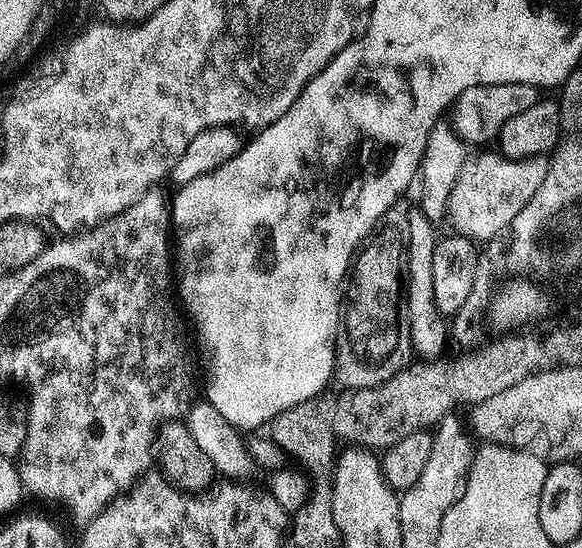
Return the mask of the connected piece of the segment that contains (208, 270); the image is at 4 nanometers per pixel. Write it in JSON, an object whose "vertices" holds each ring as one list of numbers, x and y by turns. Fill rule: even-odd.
{"vertices":[[352,41,352,42,349,42,349,43,347,43,347,44,346,44,346,45,345,45,345,46,344,46,344,48,343,48,343,49,342,49,342,50,340,50,340,51,339,51,339,52,338,52,338,53,337,53,337,54,336,54,336,56,334,56,334,57,333,57,333,59,331,59,331,61,329,61,329,65,328,65,328,69,329,69,329,98,321,98,321,114,297,114,297,106,305,106,305,98,304,98,304,96,303,96,303,95,302,95,302,94,300,94,300,95,299,95,299,97,297,97,297,99,296,99,296,100,295,100,295,104,291,104,291,108,287,108,287,112,283,112,283,116,279,116,279,120,275,120,275,121,274,121,274,122,273,122,273,123,272,123,272,124,270,124,270,125,269,125,269,126,265,126,265,127,264,127,264,128,262,128,262,129,261,129,261,130,259,130,259,131,256,131,256,133,254,133,254,134,253,134,253,135,252,135,252,137,250,137,250,138,253,138,253,139,251,139,251,140,250,140,250,142,249,142,249,139,248,139,248,141,246,141,246,142,245,142,245,143,244,143,244,145,242,145,242,148,241,148,241,150,240,150,240,151,239,151,239,153,237,153,237,155,235,155,235,157,234,157,234,158,232,158,232,159,231,159,231,160,227,160,227,164,223,164,223,165,222,165,222,166,220,166,220,168,219,168,219,169,217,169,217,171,215,171,215,172,214,172,214,173,213,173,213,174,208,174,208,175,207,175,207,176,199,176,199,177,198,177,198,178,196,178,196,179,195,179,195,180,191,180,191,181,190,181,190,182,189,182,189,183,188,183,188,184,187,184,187,185,185,185,185,186,183,186,183,187,180,187,180,189,178,189,178,190,177,190,177,191,176,191,176,193,177,193,177,195,175,195,175,196,174,196,174,198,173,198,173,200,172,200,172,198,171,198,171,226,172,226,172,230,171,230,171,234,172,234,172,237,173,237,173,238,174,238,174,239,175,239,175,270,176,270,176,273,177,273,177,270,178,270,178,272,179,272,179,273,181,273,181,283,179,283,179,284,178,284,178,286,177,286,177,283,176,283,176,286,175,286,175,290,176,290,176,293,177,293,177,294,178,294,178,295,179,295,179,302,180,302,180,305,181,305,181,306,182,306,182,307,183,307,183,310,184,310,184,313,185,313,185,310,186,310,186,312,187,312,187,313,189,313,189,318,190,318,190,320,191,320,191,321,193,321,193,326,194,326,194,328,195,328,195,329,197,329,197,342,198,342,198,344,199,344,199,345,201,345,201,354,202,354,202,356,203,356,203,357,205,357,205,394,204,394,204,397,205,397,205,398,206,398,206,399,207,399,207,400,208,400,208,401,209,401,209,402,210,402,210,404,212,404,212,405,213,405,213,407,214,407,214,408,216,408,216,409,217,409,217,410,218,410,218,412,220,412,220,414,222,414,222,415,223,415,223,417,224,417,224,418,226,418,226,420,228,420,228,421,229,421,229,423,230,423,230,424,231,424,231,425,232,425,232,426,236,426,236,427,237,427,237,429,238,429,238,431,241,431,241,432,253,432,253,431,254,431,254,430,255,430,255,428,256,428,256,426,257,426,257,425,261,425,261,424,263,424,263,423,264,423,264,422,267,422,267,421,270,421,270,420,271,420,271,419,272,419,272,418,274,418,274,417,275,417,275,415,277,415,277,414,282,414,282,413,283,413,283,411,285,411,285,410,286,410,286,409,287,409,287,408,291,408,291,407,292,407,292,406,294,406,294,405,295,405,295,404,299,404,299,403,300,403,300,402,302,402,302,401,303,401,303,400,307,400,307,399,308,399,308,398,315,398,315,397,318,397,318,395,320,395,320,394,321,394,321,393,322,393,322,391,324,391,324,390,321,390,321,389,323,389,323,388,324,388,324,386,325,386,325,385,327,385,327,384,328,384,328,382,329,382,329,378,330,378,330,382,331,382,331,379,332,379,332,378,333,378,333,377,334,377,334,374,335,374,335,367,336,367,336,341,337,341,337,335,338,335,338,333,339,333,339,323,340,323,340,322,341,322,341,321,342,321,342,318,343,318,343,294,342,294,342,290,343,290,343,283,344,283,344,282,345,282,345,281,346,281,346,278,347,278,347,275,348,275,348,273,349,273,349,271,350,271,350,269,351,269,351,263,352,263,352,260,353,260,353,255,354,255,354,254,356,254,356,252,357,252,357,247,358,247,358,246,360,246,360,245,361,245,361,243,362,243,362,242,364,242,364,241,365,241,365,237,367,237,367,235,369,235,369,233,371,233,371,231,372,231,372,230,373,230,373,226,374,226,374,224,375,224,375,223,377,223,377,221,378,221,378,220,379,220,379,216,383,216,383,212,387,212,387,208,391,208,391,207,392,207,392,206,395,206,395,205,398,205,398,202,399,202,399,199,400,199,400,198,397,198,397,197,399,197,399,196,400,196,400,194,401,194,401,193,403,193,403,192,404,192,404,190,405,190,405,189,407,189,407,188,408,188,408,186,409,186,409,185,411,185,411,184,412,184,412,182,413,182,413,185,414,185,414,182,415,182,415,179,416,179,416,178,417,178,417,177,418,177,418,174,419,174,419,171,420,171,420,168,421,168,421,158,422,158,422,156,423,156,423,155,424,155,424,154,425,154,425,149,426,149,426,148,427,148,427,140,428,140,428,139,429,139,429,133,431,133,431,132,432,132,432,130,433,130,433,127,434,127,434,126,436,126,436,125,437,125,437,123,438,123,438,121,439,121,439,114,425,114,425,122,409,122,409,130,401,130,401,114,385,114,385,90,377,90,377,82,385,82,385,78,384,78,384,76,379,76,379,75,378,75,378,74,361,74,361,60,359,60,359,58,357,58,357,56,355,56,355,43,353,43,353,41],[337,74,353,74,353,82,337,82],[377,154,389,154,389,158,381,158,381,162,385,162,385,166,377,166]]}

